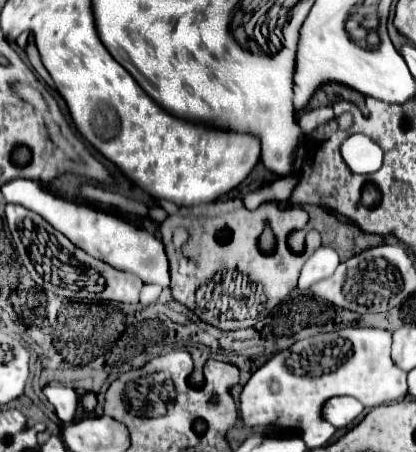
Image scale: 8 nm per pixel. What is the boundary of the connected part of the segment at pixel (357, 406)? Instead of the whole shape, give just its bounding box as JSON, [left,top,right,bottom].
[323,396,363,428]

